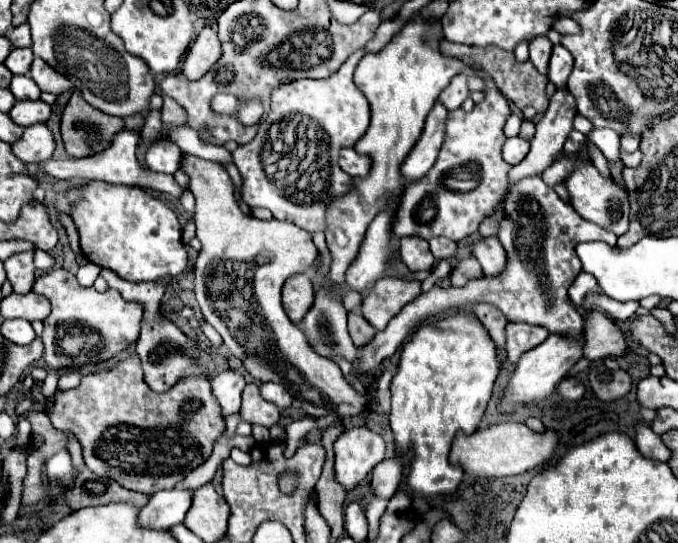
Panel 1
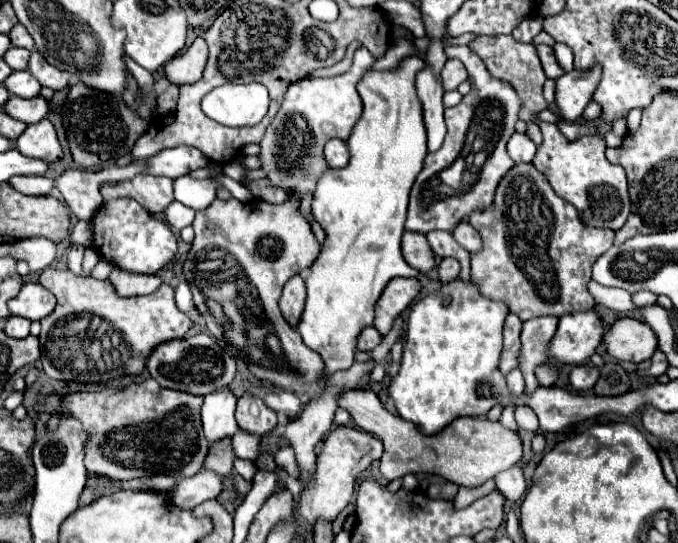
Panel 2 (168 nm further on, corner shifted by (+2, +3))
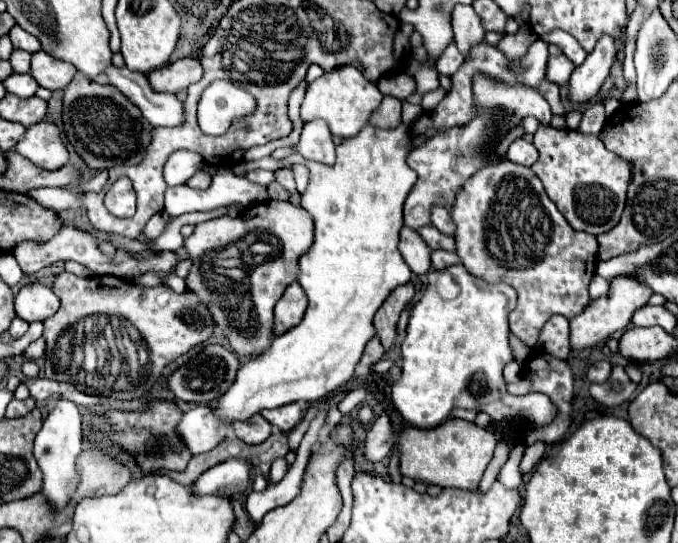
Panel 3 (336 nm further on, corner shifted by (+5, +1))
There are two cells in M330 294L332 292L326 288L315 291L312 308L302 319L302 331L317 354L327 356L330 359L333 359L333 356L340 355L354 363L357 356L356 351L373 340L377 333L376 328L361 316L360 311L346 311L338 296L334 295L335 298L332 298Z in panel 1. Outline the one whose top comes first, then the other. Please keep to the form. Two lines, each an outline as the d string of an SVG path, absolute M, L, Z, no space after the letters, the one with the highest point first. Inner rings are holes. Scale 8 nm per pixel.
M326 288L315 291L315 299L302 319L301 328L317 354L333 359L340 355L349 362L356 360L358 347L350 339L347 313L338 296Z
M360 311L347 313L347 328L350 339L358 348L365 347L377 333L376 328L361 316Z

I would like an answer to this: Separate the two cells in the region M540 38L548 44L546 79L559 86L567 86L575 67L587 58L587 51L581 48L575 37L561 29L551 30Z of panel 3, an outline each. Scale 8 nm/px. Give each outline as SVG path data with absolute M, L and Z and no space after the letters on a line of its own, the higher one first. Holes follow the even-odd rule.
M561 29L551 30L540 35L540 38L545 44L559 46L563 54L573 62L575 66L581 65L587 58L587 51L581 48L577 39Z
M548 44L548 53L546 79L559 86L567 86L571 73L573 73L576 66L557 45Z

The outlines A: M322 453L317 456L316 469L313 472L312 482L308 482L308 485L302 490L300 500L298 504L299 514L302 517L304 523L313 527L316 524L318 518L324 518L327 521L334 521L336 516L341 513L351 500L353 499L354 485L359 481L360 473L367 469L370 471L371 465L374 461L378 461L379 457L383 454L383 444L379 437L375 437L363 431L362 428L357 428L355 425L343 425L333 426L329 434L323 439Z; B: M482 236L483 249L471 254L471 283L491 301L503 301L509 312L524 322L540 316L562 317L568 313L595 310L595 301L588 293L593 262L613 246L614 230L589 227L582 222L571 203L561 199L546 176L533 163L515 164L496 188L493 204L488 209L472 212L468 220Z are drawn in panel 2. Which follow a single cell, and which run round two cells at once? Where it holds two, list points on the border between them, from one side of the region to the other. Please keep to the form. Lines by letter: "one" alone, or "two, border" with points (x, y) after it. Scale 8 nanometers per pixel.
A: one
B: one

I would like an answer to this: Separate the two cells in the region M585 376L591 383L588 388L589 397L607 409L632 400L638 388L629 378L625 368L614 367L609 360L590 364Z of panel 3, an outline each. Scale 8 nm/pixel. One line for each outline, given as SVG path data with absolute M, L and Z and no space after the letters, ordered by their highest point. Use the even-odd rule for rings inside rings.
M609 360L598 361L598 363L590 364L585 376L588 378L591 384L605 383L606 379L611 376L613 365L609 363Z
M616 366L613 367L611 376L605 383L591 384L588 393L589 397L609 409L632 400L637 386L631 381L625 368Z

